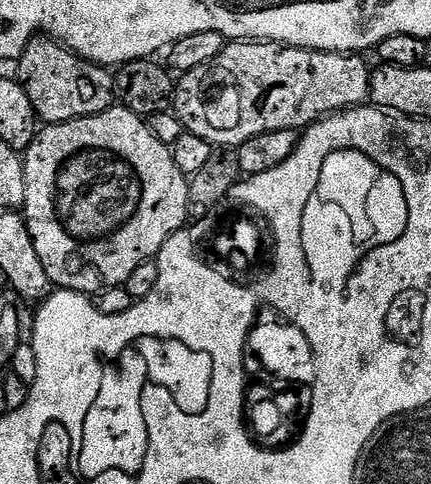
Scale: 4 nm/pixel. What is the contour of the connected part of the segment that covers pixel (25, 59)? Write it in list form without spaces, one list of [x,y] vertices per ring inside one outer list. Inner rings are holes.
[[[43,35],[32,38],[26,51],[18,58],[20,74],[18,80],[24,86],[26,95],[30,95],[30,103],[34,103],[34,111],[41,122],[60,125],[64,121],[73,121],[79,117],[93,117],[104,113],[114,105],[114,77],[107,68],[95,63],[85,63],[71,49]]]

